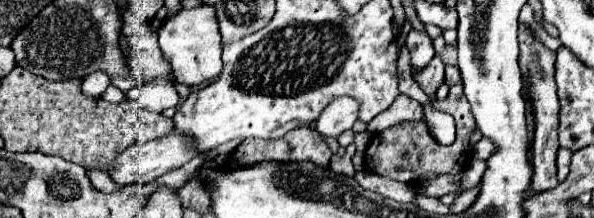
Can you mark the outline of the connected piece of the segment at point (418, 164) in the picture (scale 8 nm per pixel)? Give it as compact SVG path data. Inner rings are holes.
M463 84L451 87L449 96L444 100L435 100L433 108L435 106L437 106L437 110L451 114L455 118L455 126L457 126L457 134L459 134L455 144L443 146L443 144L435 142L433 136L429 134L425 122L401 122L379 134L373 134L371 144L367 146L367 152L365 152L365 166L381 176L387 176L387 178L399 180L399 182L407 182L407 184L415 184L415 182L433 178L437 174L459 174L473 152L472 134L473 140L481 138L481 134L477 132L470 104L463 92ZM445 104L447 104L447 108L445 108Z

